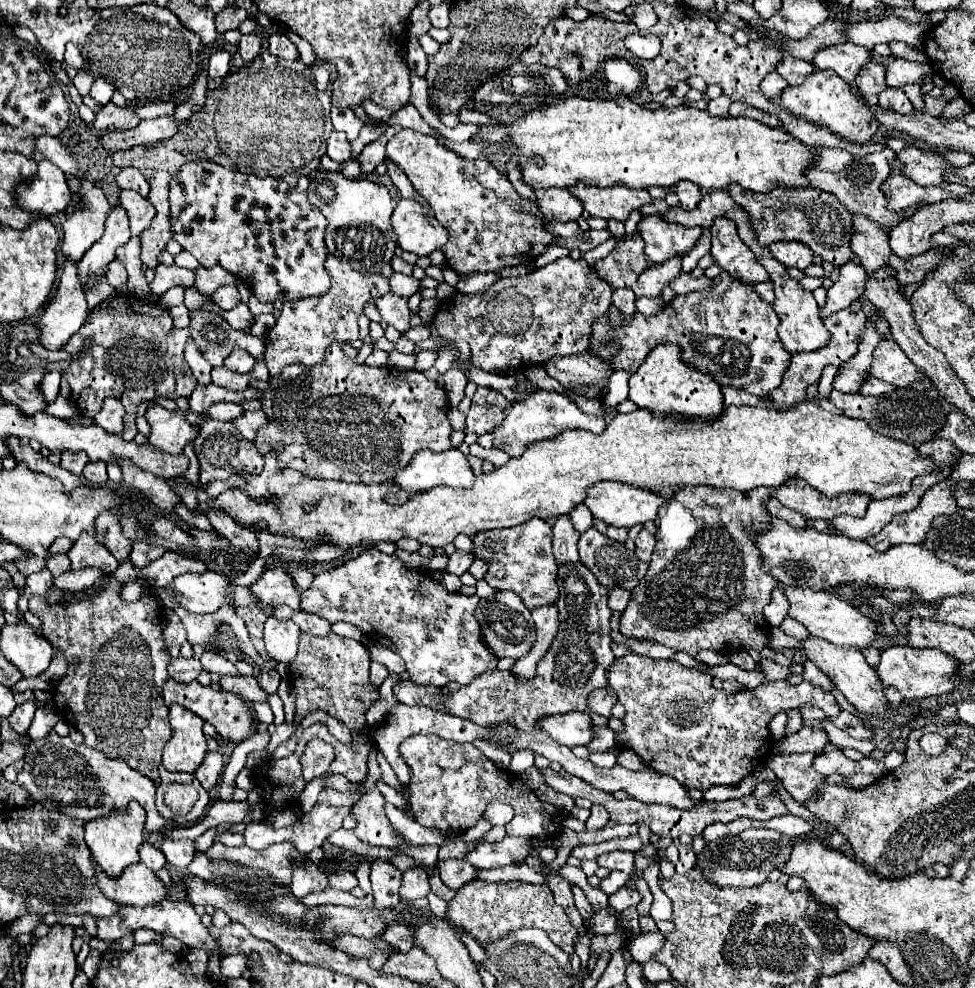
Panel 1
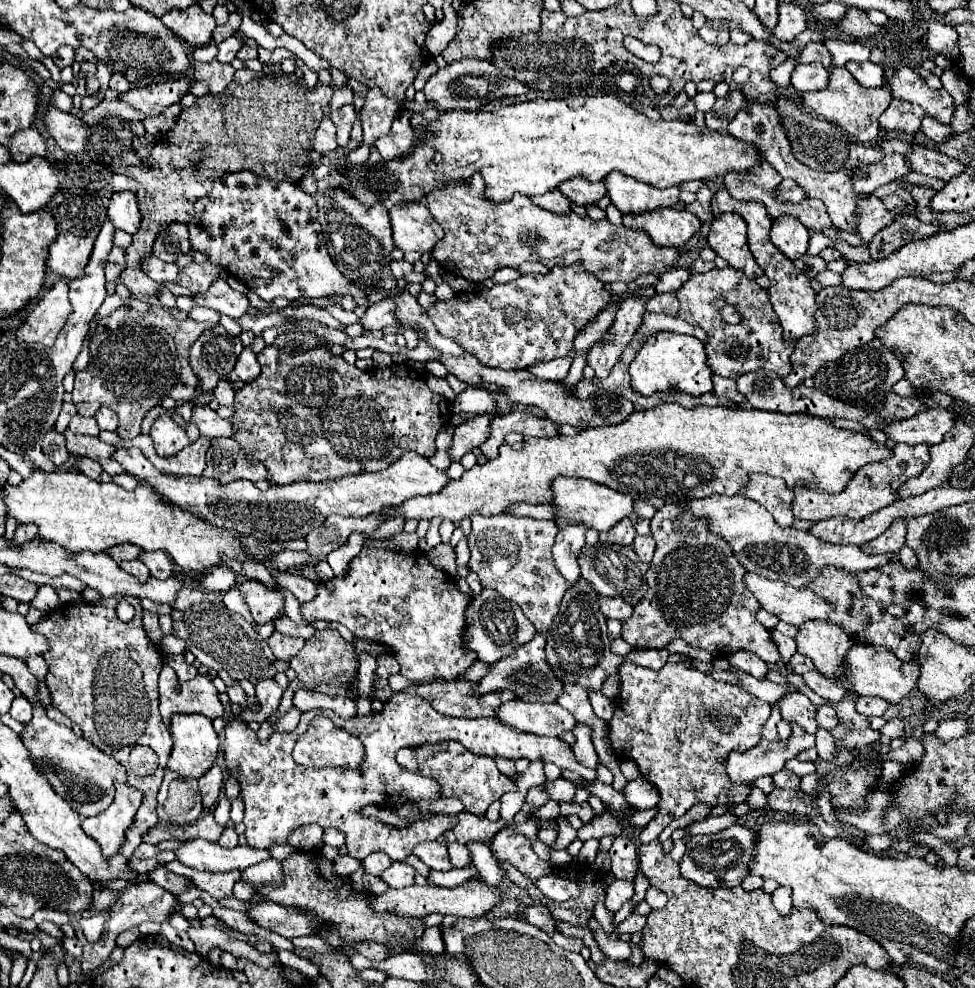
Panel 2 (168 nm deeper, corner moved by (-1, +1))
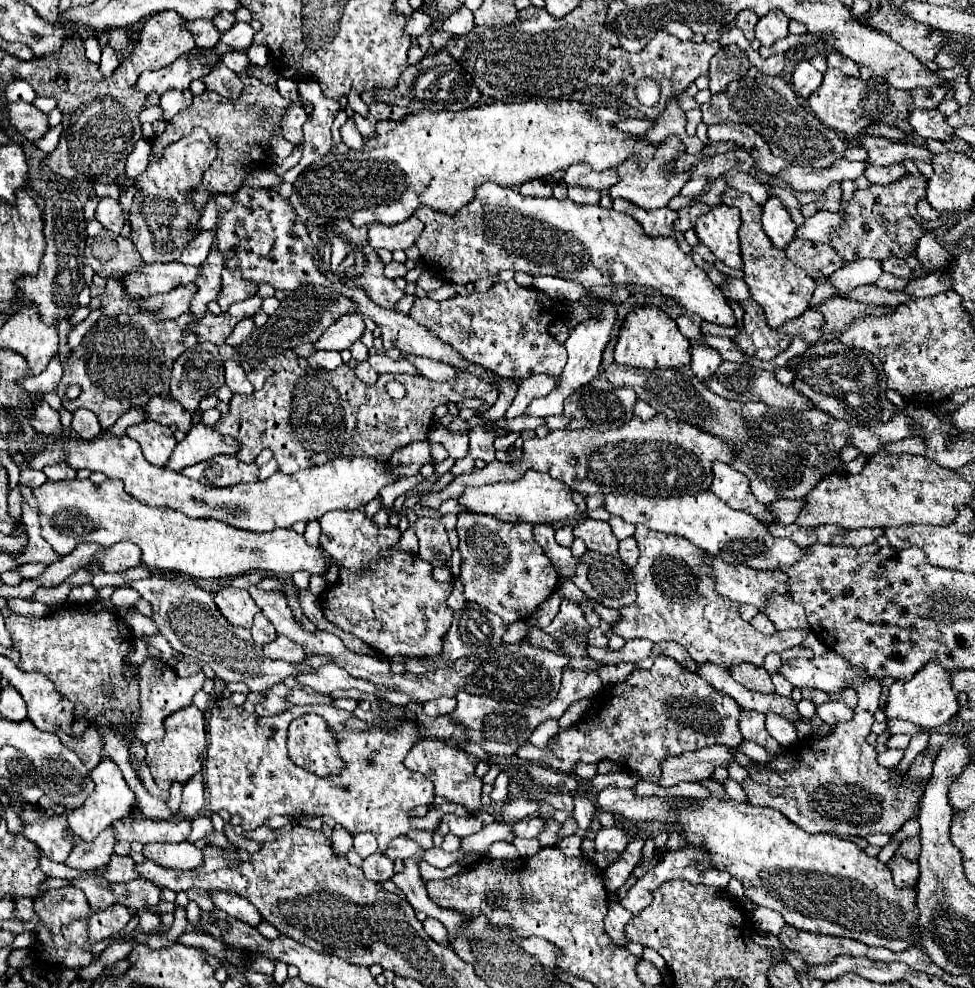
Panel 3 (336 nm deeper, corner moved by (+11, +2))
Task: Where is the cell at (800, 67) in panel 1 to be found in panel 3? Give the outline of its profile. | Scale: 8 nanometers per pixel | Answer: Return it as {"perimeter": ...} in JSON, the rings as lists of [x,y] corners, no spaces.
{"perimeter":[[[807,60],[799,62],[793,76],[791,76],[791,86],[793,86],[793,92],[799,96],[799,98],[809,98],[811,92],[815,92],[819,86],[821,86],[821,72],[817,72]]]}

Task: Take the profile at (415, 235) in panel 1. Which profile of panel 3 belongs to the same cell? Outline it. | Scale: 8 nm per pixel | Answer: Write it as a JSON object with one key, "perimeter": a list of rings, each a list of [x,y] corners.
{"perimeter":[[[411,216],[395,226],[387,224],[369,224],[369,244],[373,248],[387,248],[387,250],[407,250],[415,244],[415,240],[423,232],[423,222],[417,216]]]}

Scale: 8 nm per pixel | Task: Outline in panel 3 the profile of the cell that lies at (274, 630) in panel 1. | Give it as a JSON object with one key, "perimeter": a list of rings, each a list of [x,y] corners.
{"perimeter":[[[277,636],[273,642],[263,644],[263,652],[271,660],[283,660],[283,662],[299,662],[305,658],[303,646],[293,642],[291,638]]]}

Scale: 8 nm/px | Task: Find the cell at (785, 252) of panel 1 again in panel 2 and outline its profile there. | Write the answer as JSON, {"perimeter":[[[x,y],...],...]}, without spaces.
{"perimeter":[[[781,215],[779,221],[773,219],[773,225],[771,225],[771,241],[773,241],[773,245],[783,255],[787,255],[791,261],[795,261],[795,259],[799,259],[801,255],[807,253],[809,231],[795,217]]]}

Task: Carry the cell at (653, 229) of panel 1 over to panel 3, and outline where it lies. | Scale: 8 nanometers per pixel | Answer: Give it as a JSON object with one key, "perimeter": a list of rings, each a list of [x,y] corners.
{"perimeter":[[[613,200],[613,210],[621,214],[629,214],[635,218],[647,236],[673,236],[673,222],[677,220],[677,212],[671,208],[659,208],[659,210],[639,210],[637,206],[631,206],[631,202]]]}

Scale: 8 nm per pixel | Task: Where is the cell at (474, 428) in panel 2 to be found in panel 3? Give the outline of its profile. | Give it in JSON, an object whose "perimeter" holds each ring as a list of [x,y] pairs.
{"perimeter":[[[429,440],[411,442],[409,446],[395,450],[395,454],[391,456],[391,462],[403,462],[403,474],[407,474],[407,476],[419,474],[423,464],[427,464],[427,462],[433,464],[433,456],[431,456],[429,446],[431,446]]]}

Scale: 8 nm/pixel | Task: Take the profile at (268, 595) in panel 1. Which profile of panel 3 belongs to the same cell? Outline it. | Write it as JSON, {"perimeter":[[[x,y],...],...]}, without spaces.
{"perimeter":[[[233,586],[221,588],[215,594],[215,604],[233,626],[241,626],[241,628],[251,628],[253,616],[259,612],[249,592]]]}

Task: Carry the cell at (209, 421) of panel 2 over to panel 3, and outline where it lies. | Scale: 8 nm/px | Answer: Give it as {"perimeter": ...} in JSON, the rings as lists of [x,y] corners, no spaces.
{"perimeter":[[[155,396],[155,398],[151,398],[151,402],[147,406],[143,406],[143,410],[147,412],[149,420],[161,422],[165,426],[175,424],[185,434],[193,428],[191,412],[183,410],[183,406],[175,400],[161,400],[159,396]]]}

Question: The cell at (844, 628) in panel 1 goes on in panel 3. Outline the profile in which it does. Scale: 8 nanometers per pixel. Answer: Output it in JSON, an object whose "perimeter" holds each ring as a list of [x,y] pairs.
{"perimeter":[[[707,558],[705,562],[715,570],[715,590],[719,596],[739,604],[753,604],[761,612],[767,606],[769,594],[789,596],[789,578],[785,572],[759,572],[719,558]]]}

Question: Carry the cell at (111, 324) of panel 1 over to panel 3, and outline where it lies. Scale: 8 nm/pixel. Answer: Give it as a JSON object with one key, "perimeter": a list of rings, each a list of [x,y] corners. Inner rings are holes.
{"perimeter":[[[251,296],[239,304],[233,304],[227,312],[213,316],[207,312],[195,324],[193,314],[183,314],[175,320],[157,320],[153,312],[141,310],[133,316],[103,316],[99,318],[83,336],[81,344],[71,352],[69,360],[63,364],[63,376],[57,386],[57,394],[69,412],[87,408],[97,414],[103,430],[109,430],[127,410],[143,408],[153,396],[169,394],[171,366],[183,354],[183,350],[195,346],[201,340],[211,340],[223,346],[231,336],[235,324],[245,316],[257,314],[261,308],[261,298]],[[79,384],[81,394],[75,400],[65,396],[67,388]]]}

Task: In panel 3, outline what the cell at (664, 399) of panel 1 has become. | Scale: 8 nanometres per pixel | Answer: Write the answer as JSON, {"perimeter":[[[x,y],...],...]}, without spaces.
{"perimeter":[[[655,306],[635,308],[621,326],[619,340],[615,346],[615,362],[621,366],[643,368],[643,370],[665,368],[665,370],[679,372],[681,368],[691,364],[691,350],[689,348],[691,348],[689,340],[679,332],[673,318],[669,318],[667,314],[663,314]]]}

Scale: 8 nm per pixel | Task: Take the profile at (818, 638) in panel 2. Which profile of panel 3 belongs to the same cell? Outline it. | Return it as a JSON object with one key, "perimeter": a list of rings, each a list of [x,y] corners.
{"perimeter":[[[771,596],[765,614],[775,624],[777,630],[805,630],[805,632],[811,630],[803,606],[795,604],[791,598]]]}

